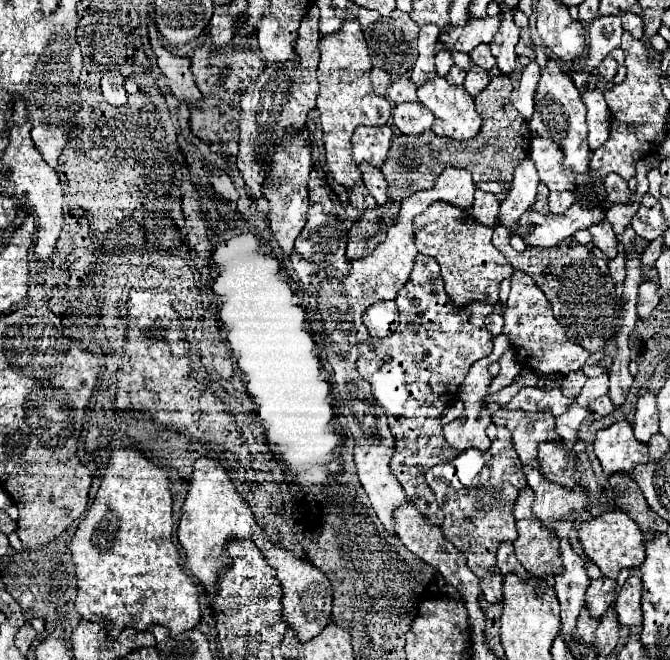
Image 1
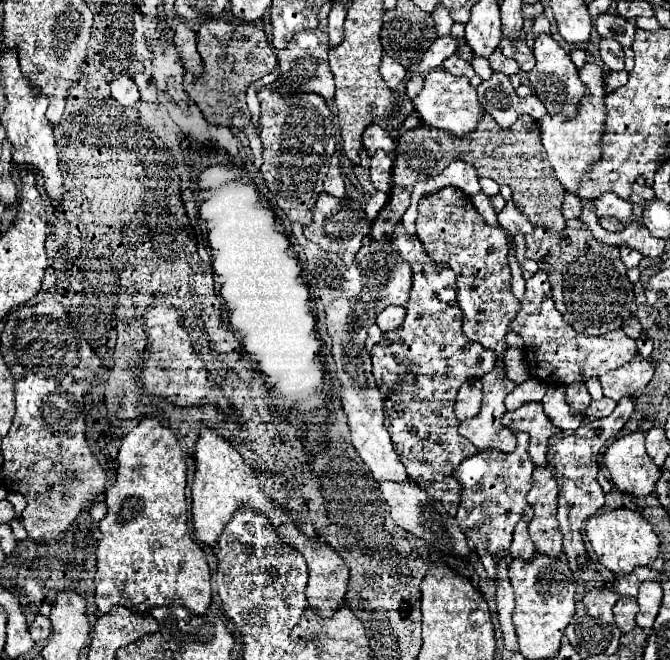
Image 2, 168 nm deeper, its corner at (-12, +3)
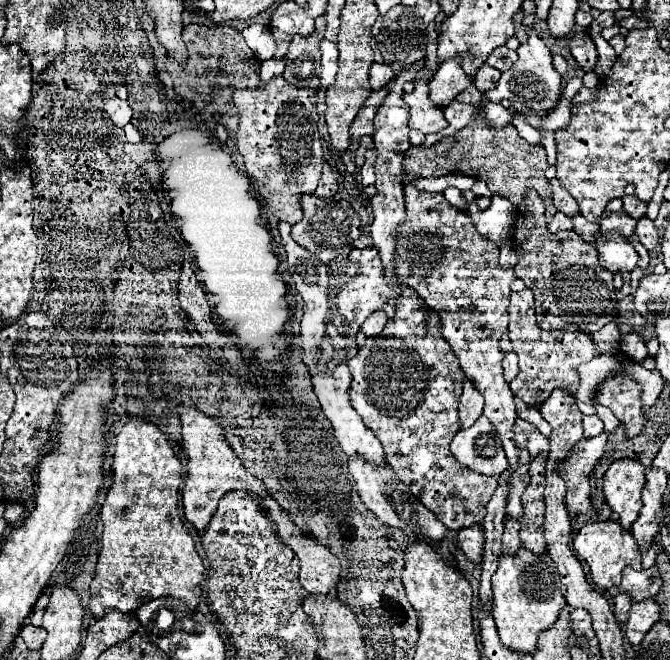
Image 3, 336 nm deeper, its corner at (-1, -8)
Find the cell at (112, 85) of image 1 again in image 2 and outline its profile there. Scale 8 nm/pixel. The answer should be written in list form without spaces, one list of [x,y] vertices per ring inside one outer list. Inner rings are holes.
[[[116,76],[116,80],[112,80],[112,88],[116,90],[116,96],[112,96],[112,100],[116,100],[116,104],[128,102],[128,104],[124,104],[124,108],[132,108],[132,102],[140,102],[140,92],[134,80],[122,84],[122,76]]]

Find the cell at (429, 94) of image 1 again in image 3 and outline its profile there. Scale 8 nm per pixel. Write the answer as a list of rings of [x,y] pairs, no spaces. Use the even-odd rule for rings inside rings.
[[[419,81],[411,93],[403,95],[405,103],[409,105],[411,117],[409,117],[409,127],[419,129],[421,133],[439,133],[443,131],[449,123],[443,117],[443,109],[433,105],[429,99],[429,85],[425,81]]]

